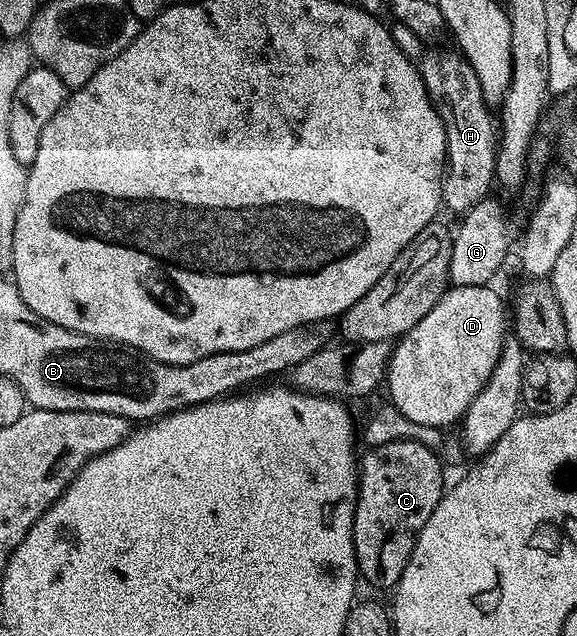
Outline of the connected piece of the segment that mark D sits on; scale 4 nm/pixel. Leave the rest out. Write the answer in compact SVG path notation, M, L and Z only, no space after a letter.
M449 286L444 296L410 329L395 340L386 368L387 398L418 425L447 429L466 413L482 385L494 373L504 348L506 307L491 286Z

